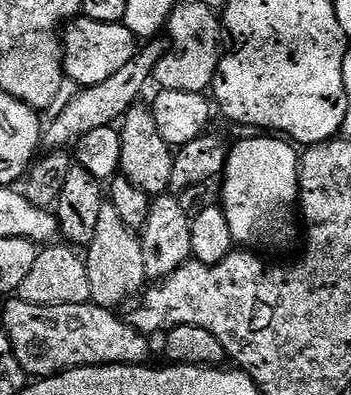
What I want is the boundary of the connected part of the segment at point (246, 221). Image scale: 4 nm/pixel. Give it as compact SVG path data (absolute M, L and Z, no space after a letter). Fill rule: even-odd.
M260 137L257 139L243 139L234 142L229 148L229 160L225 162L225 174L220 180L221 199L219 205L225 211L227 225L231 225L231 237L234 244L240 245L245 249L261 249L257 247L281 247L293 235L293 219L295 223L295 212L299 207L299 196L297 193L297 169L299 166L299 151L292 142L286 141L281 137Z

